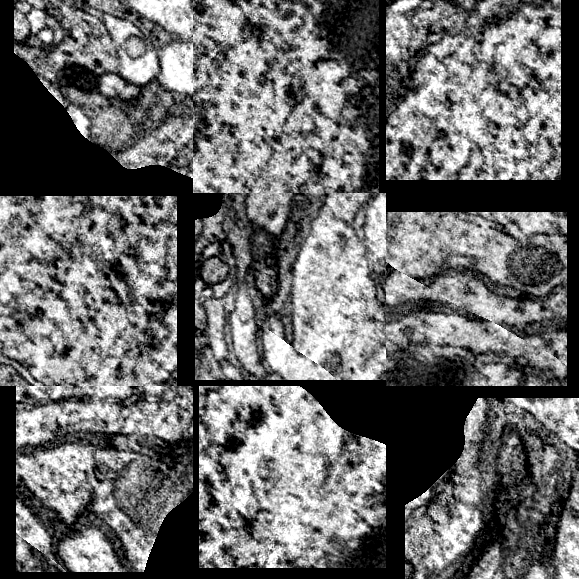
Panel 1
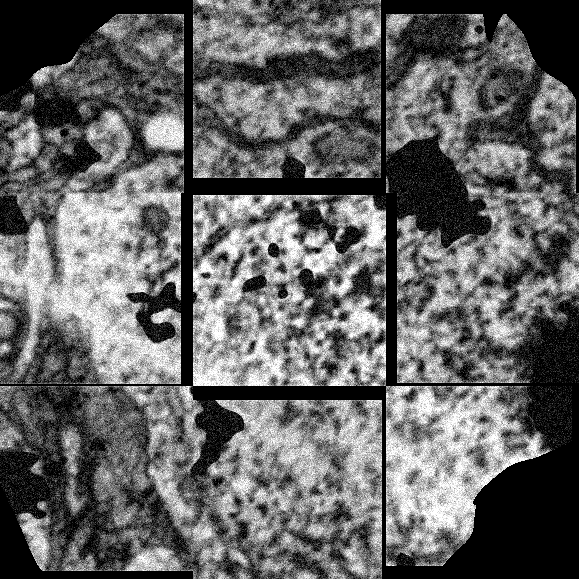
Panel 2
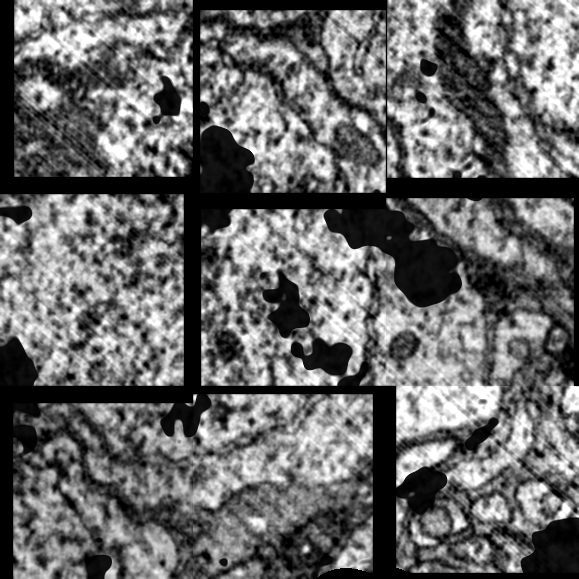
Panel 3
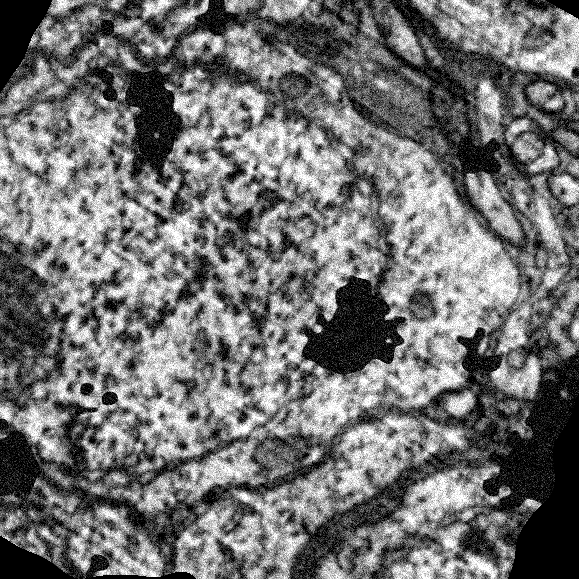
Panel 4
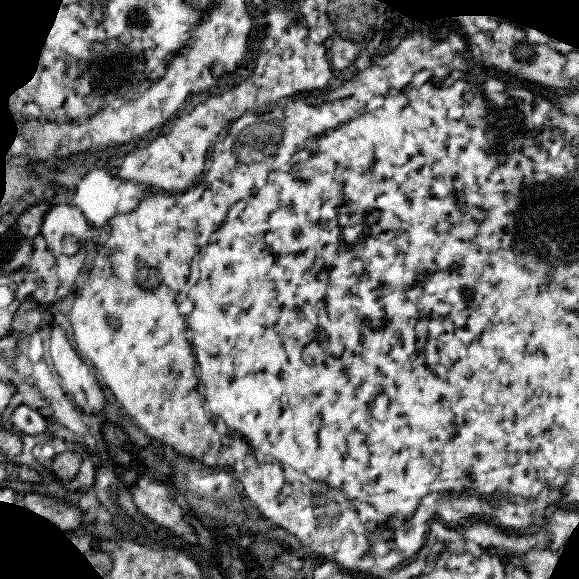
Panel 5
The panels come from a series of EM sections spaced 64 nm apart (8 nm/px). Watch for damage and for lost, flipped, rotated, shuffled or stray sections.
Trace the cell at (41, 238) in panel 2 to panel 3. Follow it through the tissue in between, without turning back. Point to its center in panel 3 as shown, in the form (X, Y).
(410, 463)

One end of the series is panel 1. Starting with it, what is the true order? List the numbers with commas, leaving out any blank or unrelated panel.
1, 5, 2, 4, 3

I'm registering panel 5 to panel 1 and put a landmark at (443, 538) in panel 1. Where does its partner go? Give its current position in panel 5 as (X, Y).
(156, 568)

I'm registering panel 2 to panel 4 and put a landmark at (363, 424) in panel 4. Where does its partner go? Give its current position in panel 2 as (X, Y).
(269, 134)

